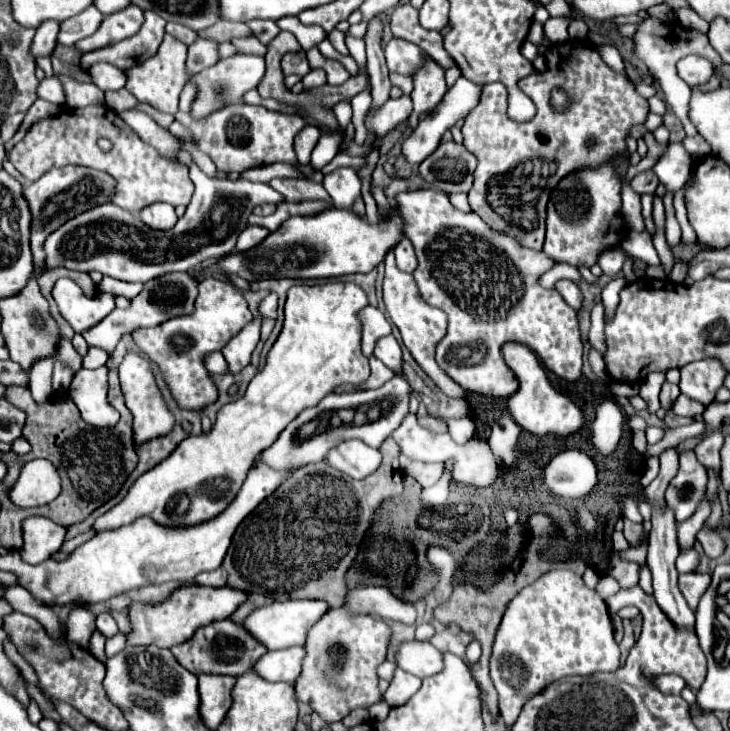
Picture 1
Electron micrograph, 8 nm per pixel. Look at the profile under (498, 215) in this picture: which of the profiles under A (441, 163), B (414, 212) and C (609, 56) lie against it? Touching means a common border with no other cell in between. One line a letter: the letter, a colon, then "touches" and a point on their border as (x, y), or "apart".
A: touches (475, 168)
B: touches (504, 233)
C: touches (608, 65)

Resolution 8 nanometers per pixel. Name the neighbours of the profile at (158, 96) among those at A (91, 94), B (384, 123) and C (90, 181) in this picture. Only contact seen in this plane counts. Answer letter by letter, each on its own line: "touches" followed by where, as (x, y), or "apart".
A: apart
B: apart
C: apart

